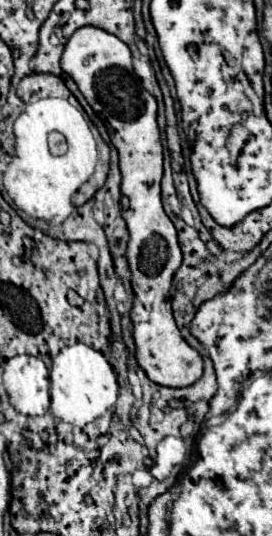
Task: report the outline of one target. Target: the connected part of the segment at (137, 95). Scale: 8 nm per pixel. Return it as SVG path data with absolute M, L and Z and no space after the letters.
M81 27L73 33L65 45L61 67L77 83L91 109L107 123L109 139L119 153L119 169L123 177L120 204L122 217L131 235L127 245L127 261L135 295L131 321L137 363L157 385L193 385L203 375L203 359L181 337L171 311L169 287L173 273L181 265L181 247L177 243L177 231L161 205L163 145L155 97L139 85L139 77L131 65L129 47L115 35L97 27Z

